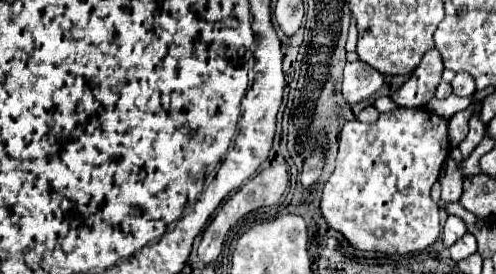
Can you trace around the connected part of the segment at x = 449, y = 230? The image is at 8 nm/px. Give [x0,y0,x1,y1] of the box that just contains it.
[442,215,466,247]

